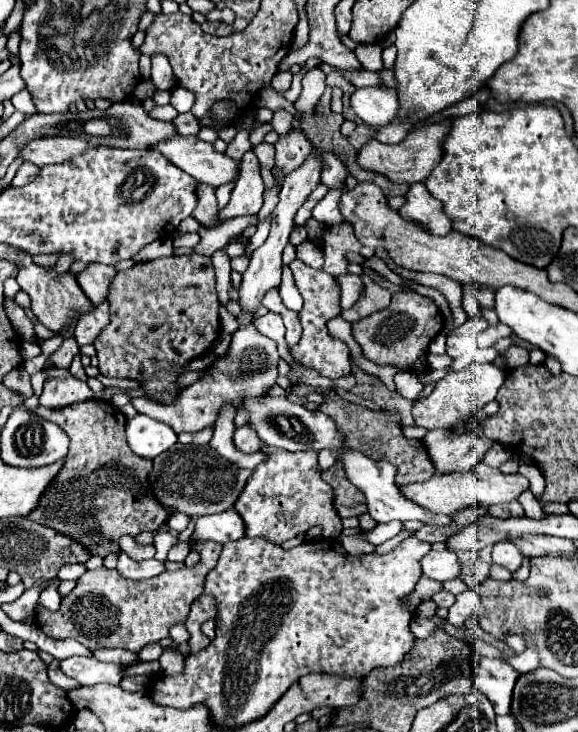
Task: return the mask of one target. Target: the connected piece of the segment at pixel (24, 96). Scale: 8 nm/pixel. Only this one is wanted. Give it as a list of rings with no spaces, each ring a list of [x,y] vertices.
[[[28,89],[20,91],[18,95],[14,95],[14,97],[12,97],[12,105],[16,107],[16,111],[22,111],[24,115],[34,115],[34,113],[36,113],[36,111],[34,111],[34,101],[32,101],[32,95],[30,95]]]

